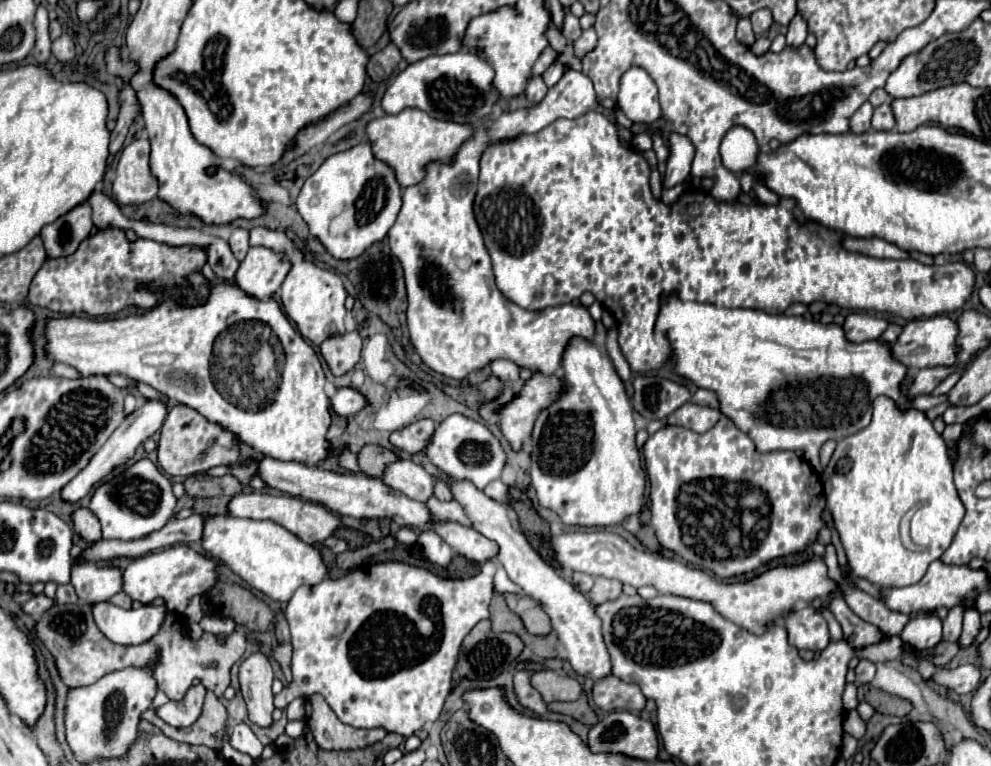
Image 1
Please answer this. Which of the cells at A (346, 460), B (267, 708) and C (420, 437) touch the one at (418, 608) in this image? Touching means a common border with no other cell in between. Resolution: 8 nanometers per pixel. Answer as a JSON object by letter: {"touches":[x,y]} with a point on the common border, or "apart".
{"A":"apart","B":{"touches":[273,703]},"C":"apart"}

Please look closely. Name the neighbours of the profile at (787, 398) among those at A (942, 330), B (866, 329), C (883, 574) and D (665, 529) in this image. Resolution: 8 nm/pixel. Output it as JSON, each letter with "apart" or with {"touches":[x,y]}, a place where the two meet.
{"A":{"touches":[898,359]},"B":{"touches":[852,341]},"C":{"touches":[871,416]},"D":{"touches":[753,440]}}

